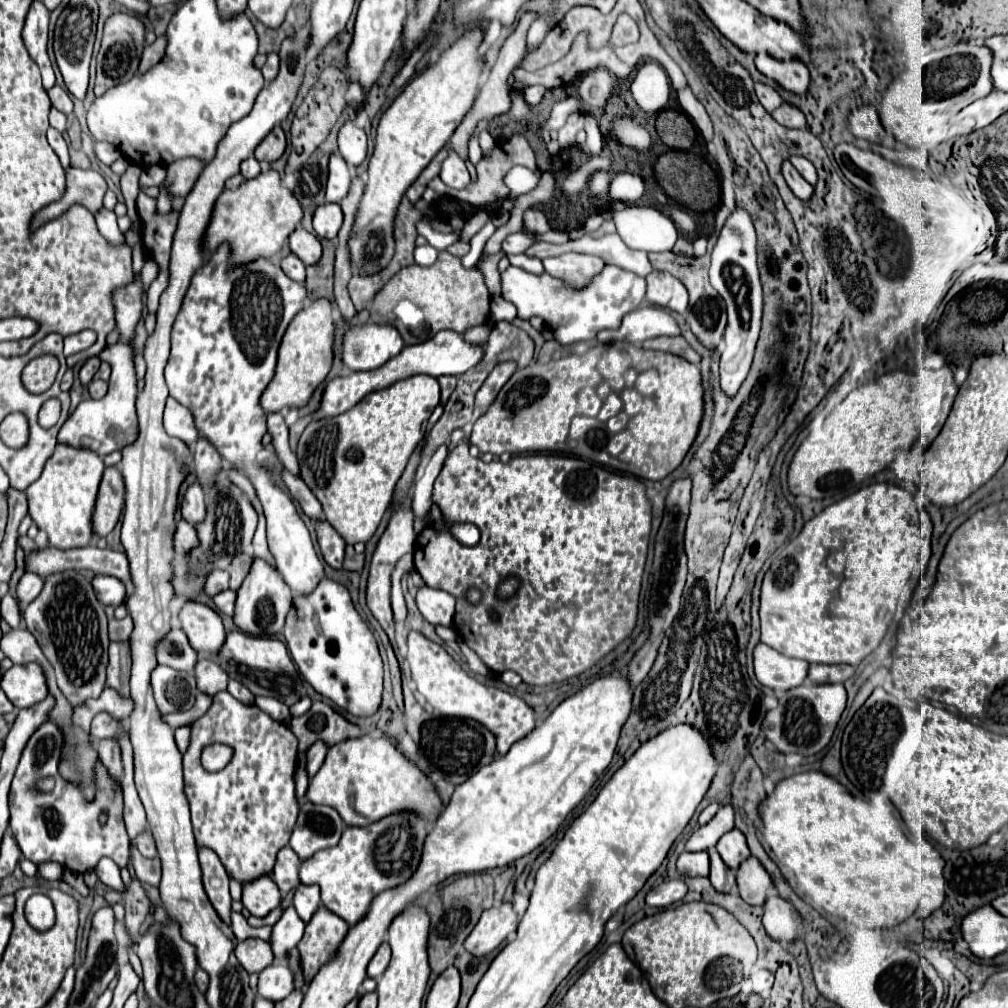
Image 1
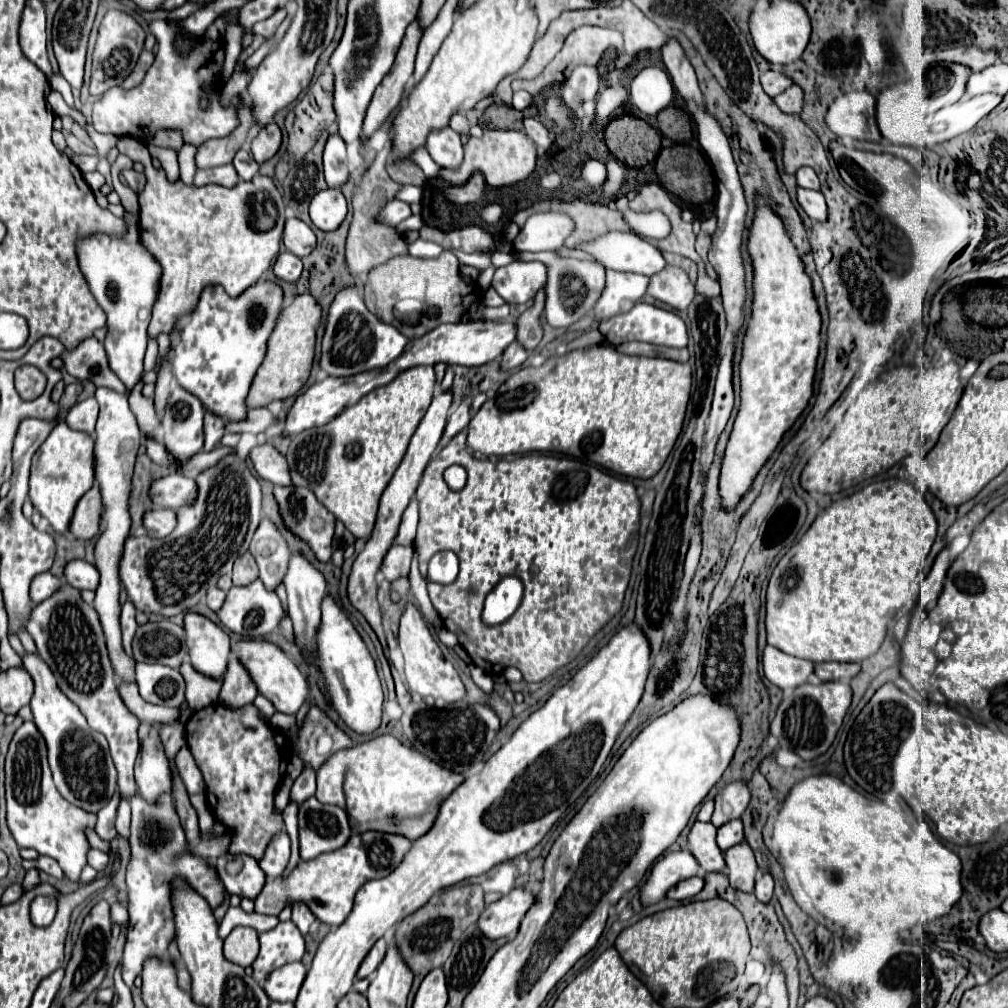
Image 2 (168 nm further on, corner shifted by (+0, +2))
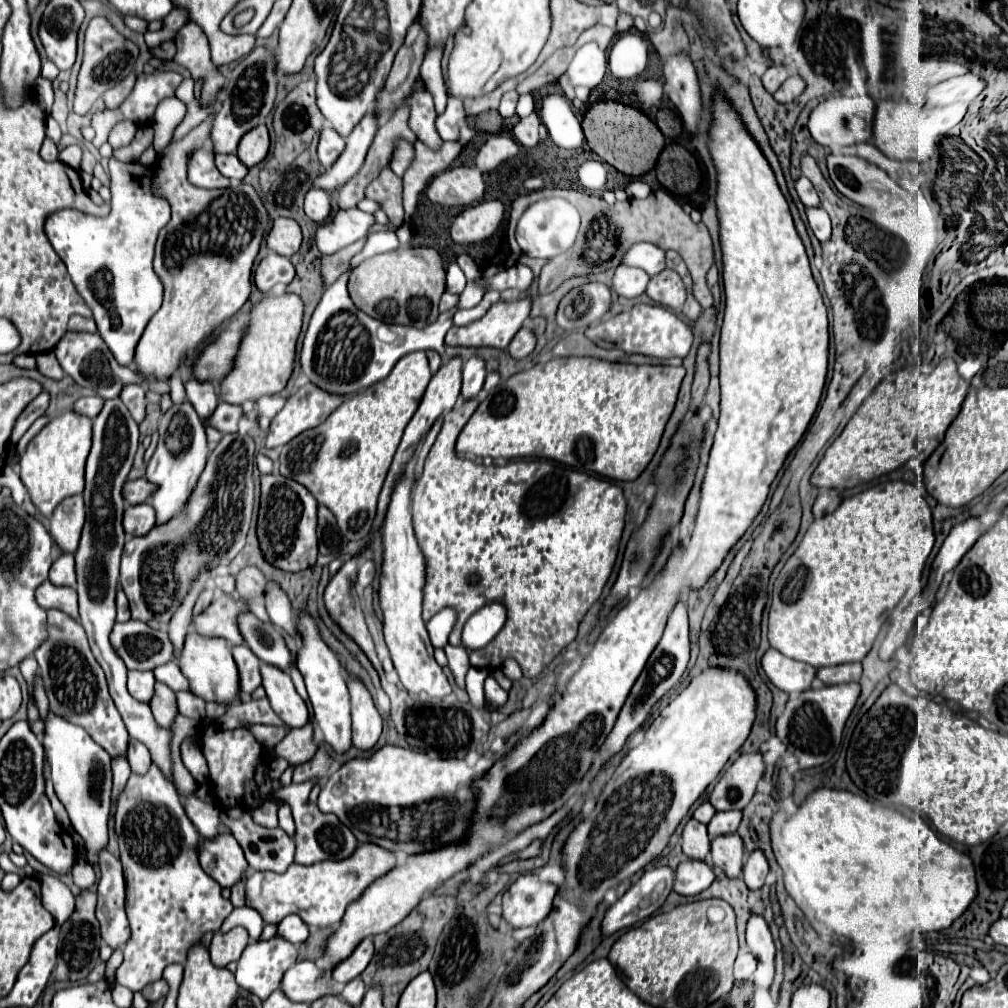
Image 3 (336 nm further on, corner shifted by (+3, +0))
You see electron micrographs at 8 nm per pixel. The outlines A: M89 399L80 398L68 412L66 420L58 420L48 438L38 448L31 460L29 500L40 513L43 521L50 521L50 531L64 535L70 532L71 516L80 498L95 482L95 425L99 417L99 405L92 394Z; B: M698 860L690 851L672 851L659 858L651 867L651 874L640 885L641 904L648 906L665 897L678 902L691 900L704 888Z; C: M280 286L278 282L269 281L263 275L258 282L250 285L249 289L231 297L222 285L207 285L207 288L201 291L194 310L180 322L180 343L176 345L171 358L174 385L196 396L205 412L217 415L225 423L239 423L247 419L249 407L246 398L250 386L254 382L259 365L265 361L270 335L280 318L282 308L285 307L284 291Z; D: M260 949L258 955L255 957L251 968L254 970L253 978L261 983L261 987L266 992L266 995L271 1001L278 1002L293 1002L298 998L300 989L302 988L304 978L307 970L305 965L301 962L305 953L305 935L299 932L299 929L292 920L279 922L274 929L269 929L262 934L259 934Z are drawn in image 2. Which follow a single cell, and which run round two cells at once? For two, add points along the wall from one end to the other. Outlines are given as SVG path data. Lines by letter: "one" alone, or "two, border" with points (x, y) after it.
A: two, border (65, 421), (71, 428), (82, 430), (92, 436)
B: two, border (699, 875), (683, 878), (674, 884), (665, 893), (665, 896)
C: one
D: two, border (300, 961), (292, 961), (278, 966), (262, 983)

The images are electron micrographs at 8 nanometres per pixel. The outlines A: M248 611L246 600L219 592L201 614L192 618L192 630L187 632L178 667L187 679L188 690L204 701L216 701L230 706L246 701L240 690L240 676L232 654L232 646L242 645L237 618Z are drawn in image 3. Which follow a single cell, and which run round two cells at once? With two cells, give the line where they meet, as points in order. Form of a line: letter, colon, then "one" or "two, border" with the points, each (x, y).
A: two, border (192, 630), (204, 636), (221, 636), (231, 646)

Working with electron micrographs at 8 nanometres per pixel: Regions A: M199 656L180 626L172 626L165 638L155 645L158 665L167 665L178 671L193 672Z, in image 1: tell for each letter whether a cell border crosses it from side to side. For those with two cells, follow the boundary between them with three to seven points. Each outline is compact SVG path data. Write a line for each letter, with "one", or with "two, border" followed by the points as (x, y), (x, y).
A: one

